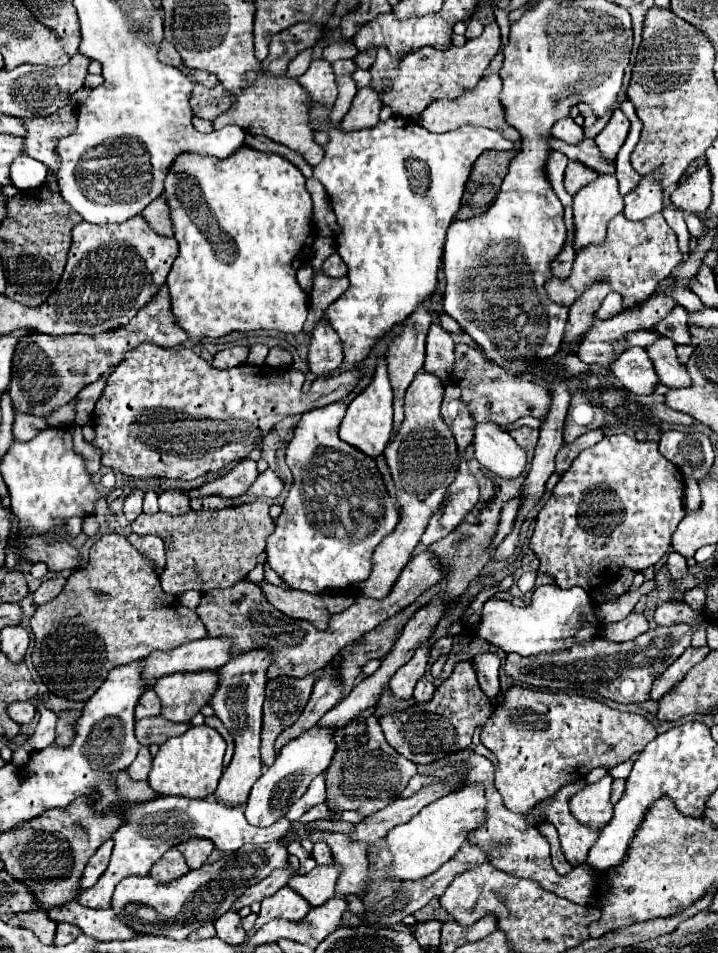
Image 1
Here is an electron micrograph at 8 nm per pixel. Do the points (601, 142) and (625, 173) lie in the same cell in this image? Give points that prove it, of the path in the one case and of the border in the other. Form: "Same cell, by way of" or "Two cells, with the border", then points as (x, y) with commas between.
Two cells, with the border (614, 162), (620, 148), (628, 137), (630, 129), (630, 121), (617, 107)

